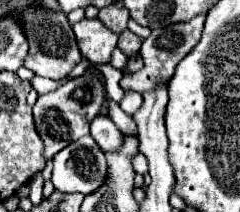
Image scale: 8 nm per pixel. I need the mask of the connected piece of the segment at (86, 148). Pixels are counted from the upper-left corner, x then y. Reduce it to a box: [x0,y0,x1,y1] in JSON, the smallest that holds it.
[53,135,107,193]

